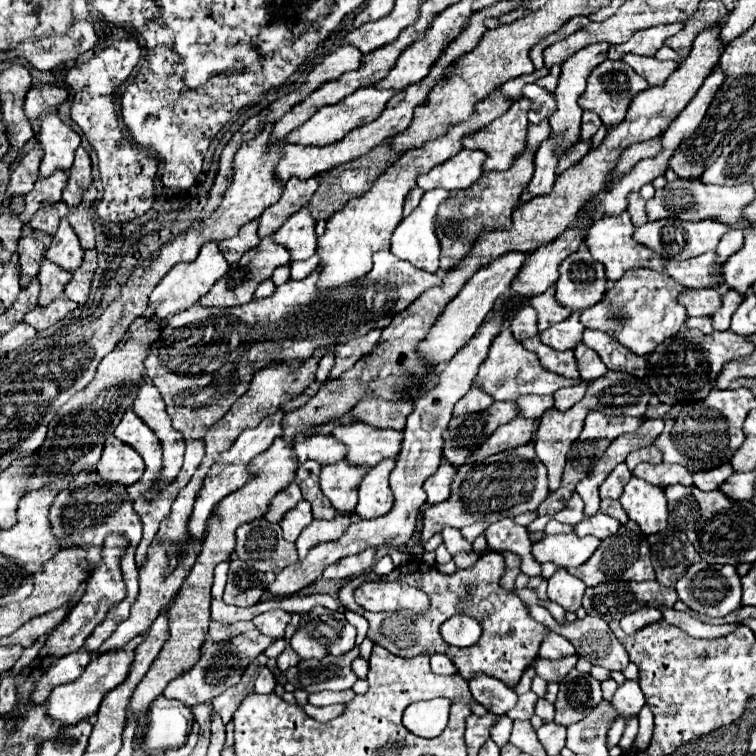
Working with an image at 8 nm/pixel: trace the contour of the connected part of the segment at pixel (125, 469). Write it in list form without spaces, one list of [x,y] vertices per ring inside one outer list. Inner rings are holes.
[[[108,436],[104,442],[104,452],[100,462],[96,464],[96,470],[104,480],[122,482],[126,486],[134,484],[144,474],[144,460],[142,456],[128,444],[122,444],[116,436]]]

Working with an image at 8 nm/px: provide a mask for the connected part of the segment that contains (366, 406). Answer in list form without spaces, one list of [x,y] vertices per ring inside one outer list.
[[[362,398],[352,412],[360,412],[364,422],[374,428],[394,428],[402,430],[406,426],[406,418],[412,412],[412,398],[404,400],[384,400],[384,398]]]

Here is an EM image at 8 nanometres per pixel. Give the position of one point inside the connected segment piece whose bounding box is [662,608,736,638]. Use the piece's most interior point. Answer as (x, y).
(690, 625)

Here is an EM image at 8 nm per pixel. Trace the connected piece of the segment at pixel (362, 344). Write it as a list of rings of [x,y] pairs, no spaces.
[[[374,328],[374,330],[370,330],[368,334],[364,334],[364,336],[360,336],[360,338],[354,338],[354,340],[348,340],[348,342],[344,342],[344,344],[338,344],[338,346],[336,346],[336,352],[334,352],[334,354],[336,354],[336,364],[334,364],[334,368],[330,370],[326,382],[336,380],[336,378],[342,376],[346,370],[350,370],[350,368],[356,364],[356,360],[360,360],[360,356],[372,352],[374,346],[376,346],[378,340],[380,340],[380,334],[382,334],[382,330],[380,330],[380,328]]]

